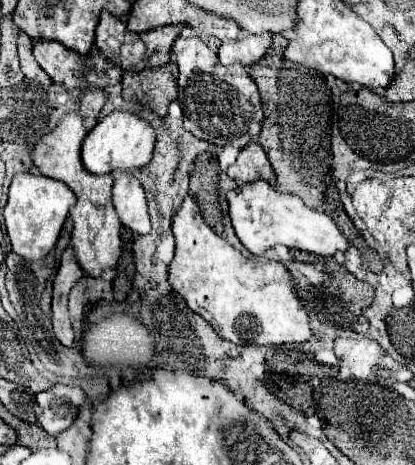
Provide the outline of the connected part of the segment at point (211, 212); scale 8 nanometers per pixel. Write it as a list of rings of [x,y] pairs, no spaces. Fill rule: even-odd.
[[[202,153],[194,161],[194,169],[190,171],[190,191],[194,193],[204,219],[208,225],[222,235],[222,209],[218,195],[218,159],[212,153]]]

